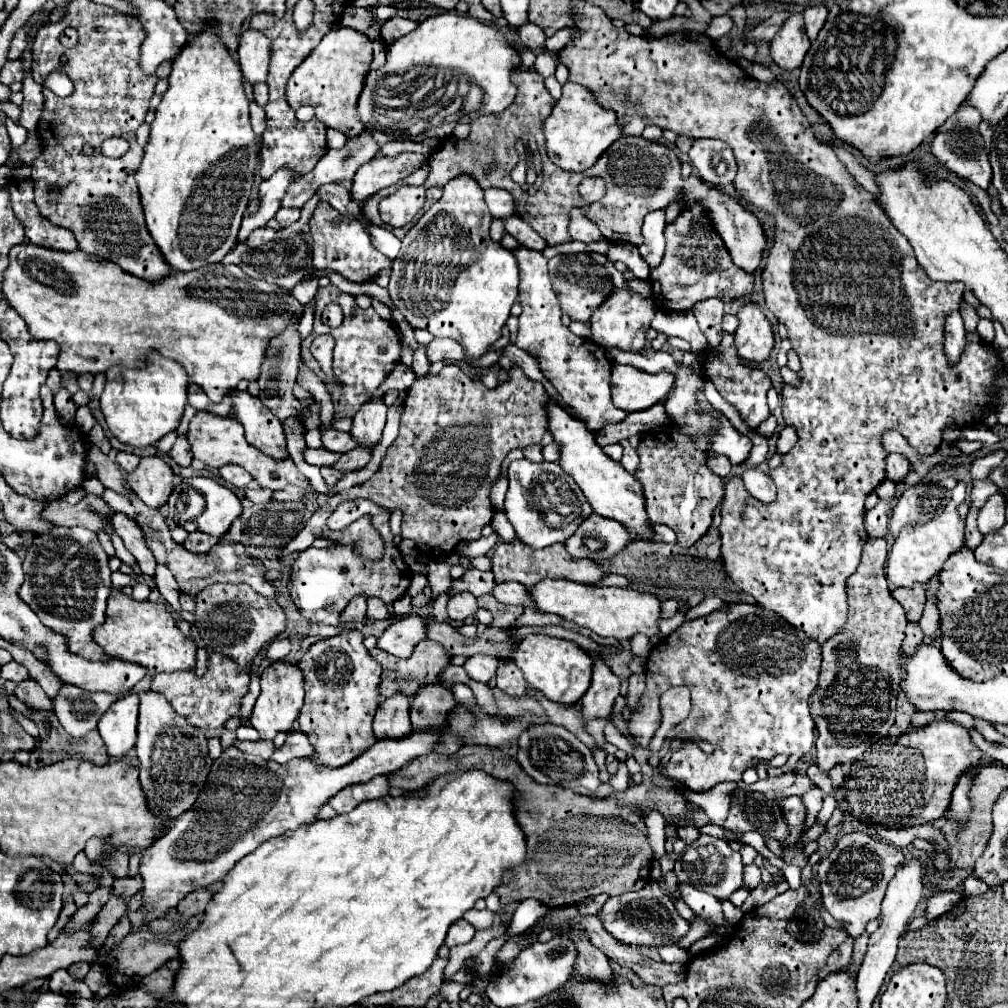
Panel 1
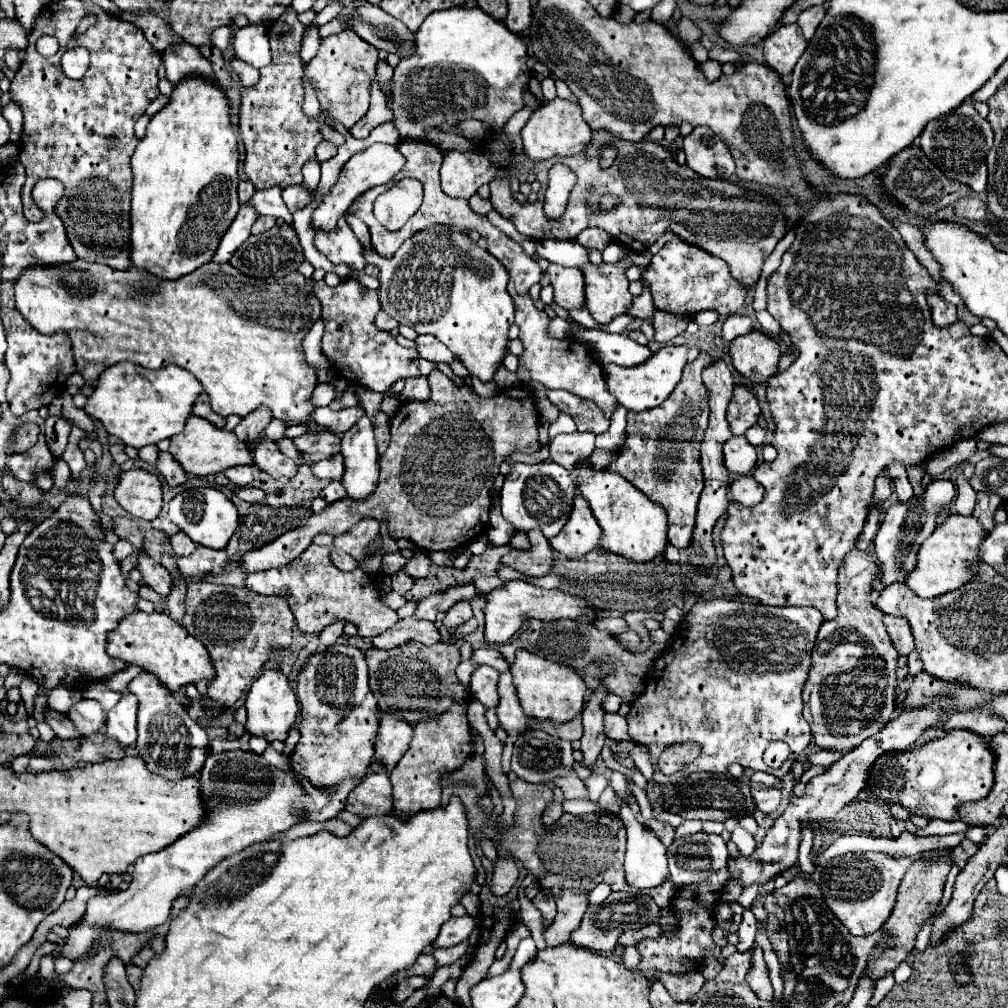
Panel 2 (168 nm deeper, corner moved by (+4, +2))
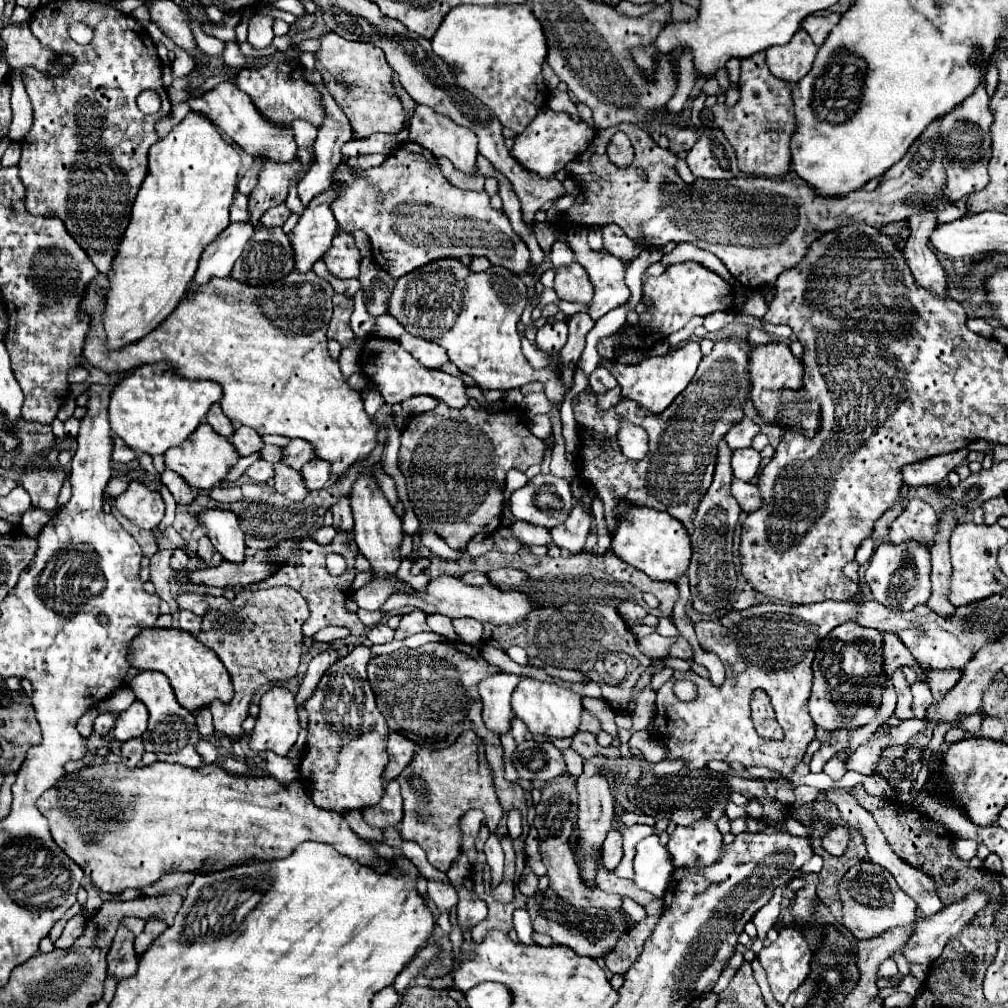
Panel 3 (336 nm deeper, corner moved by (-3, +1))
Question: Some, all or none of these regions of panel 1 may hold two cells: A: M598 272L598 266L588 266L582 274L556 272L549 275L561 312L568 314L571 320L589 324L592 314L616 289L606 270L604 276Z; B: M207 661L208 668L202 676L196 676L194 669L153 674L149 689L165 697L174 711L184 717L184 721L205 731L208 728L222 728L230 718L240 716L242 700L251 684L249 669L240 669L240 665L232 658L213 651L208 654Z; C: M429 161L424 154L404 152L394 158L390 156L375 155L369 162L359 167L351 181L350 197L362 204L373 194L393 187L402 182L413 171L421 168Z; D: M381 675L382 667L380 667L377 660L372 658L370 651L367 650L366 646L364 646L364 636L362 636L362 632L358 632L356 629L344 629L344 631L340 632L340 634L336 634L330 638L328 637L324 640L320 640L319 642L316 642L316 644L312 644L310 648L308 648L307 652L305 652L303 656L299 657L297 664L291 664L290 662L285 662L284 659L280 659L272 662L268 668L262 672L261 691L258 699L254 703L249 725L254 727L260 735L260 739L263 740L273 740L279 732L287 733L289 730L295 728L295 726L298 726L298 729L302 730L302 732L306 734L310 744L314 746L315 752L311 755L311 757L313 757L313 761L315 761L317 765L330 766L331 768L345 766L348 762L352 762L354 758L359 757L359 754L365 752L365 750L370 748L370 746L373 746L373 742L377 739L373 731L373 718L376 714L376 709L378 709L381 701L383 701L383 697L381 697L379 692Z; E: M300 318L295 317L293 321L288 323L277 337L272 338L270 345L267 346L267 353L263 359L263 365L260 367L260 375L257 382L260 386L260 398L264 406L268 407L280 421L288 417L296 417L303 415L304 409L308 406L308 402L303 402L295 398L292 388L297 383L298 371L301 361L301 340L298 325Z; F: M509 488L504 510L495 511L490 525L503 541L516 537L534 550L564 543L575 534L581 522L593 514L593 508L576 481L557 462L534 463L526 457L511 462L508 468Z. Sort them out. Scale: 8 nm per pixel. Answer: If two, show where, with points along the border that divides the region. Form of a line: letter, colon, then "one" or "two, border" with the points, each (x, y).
A: one
B: one
C: one
D: two, border (296, 665), (301, 669), (304, 681), (304, 700), (295, 721), (296, 725)
E: one
F: two, border (504, 511), (510, 524), (517, 536)

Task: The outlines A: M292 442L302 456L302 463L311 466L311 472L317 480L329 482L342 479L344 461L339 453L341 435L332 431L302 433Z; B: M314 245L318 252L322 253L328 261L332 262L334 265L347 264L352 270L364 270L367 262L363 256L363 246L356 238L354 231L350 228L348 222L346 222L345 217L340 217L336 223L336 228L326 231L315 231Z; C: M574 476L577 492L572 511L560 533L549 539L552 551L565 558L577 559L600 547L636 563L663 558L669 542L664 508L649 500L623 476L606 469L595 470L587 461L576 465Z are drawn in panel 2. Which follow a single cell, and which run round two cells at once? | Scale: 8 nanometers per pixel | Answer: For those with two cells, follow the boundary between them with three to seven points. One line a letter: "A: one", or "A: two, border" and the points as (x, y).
A: two, border (338, 453), (333, 453), (327, 458), (316, 461), (311, 467)
B: one
C: two, border (577, 492), (587, 502), (593, 517), (601, 529), (599, 546)

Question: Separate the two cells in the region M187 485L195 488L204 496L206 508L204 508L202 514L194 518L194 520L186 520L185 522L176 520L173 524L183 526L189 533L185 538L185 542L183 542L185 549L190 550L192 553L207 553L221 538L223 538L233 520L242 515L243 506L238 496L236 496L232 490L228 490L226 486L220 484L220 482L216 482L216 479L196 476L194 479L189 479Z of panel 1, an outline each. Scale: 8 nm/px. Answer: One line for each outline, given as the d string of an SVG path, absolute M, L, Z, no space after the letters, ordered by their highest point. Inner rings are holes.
M205 476L189 479L187 485L204 496L206 508L194 520L176 520L173 524L183 526L187 532L199 530L213 537L221 537L229 530L234 519L242 515L243 506L238 496L226 486Z
M195 530L194 532L189 532L185 542L183 542L183 546L192 553L203 554L209 552L220 540L221 537L213 537L211 534Z

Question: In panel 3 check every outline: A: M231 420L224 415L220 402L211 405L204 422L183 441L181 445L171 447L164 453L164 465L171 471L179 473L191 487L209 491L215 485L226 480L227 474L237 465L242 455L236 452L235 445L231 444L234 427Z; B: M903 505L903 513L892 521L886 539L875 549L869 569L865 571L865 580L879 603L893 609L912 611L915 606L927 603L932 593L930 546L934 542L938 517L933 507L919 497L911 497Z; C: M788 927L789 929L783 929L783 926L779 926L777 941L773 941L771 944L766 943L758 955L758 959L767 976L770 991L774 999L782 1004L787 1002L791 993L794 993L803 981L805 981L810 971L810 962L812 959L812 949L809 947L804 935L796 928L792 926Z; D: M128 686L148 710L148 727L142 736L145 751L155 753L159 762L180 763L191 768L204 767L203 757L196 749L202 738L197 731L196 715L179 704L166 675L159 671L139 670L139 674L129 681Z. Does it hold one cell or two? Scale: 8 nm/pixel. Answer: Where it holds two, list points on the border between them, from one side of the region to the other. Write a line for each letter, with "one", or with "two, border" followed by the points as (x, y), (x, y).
A: two, border (204, 421), (220, 435), (229, 438)
B: two, border (885, 539), (896, 543), (907, 539), (920, 539), (929, 546)
C: one
D: one

